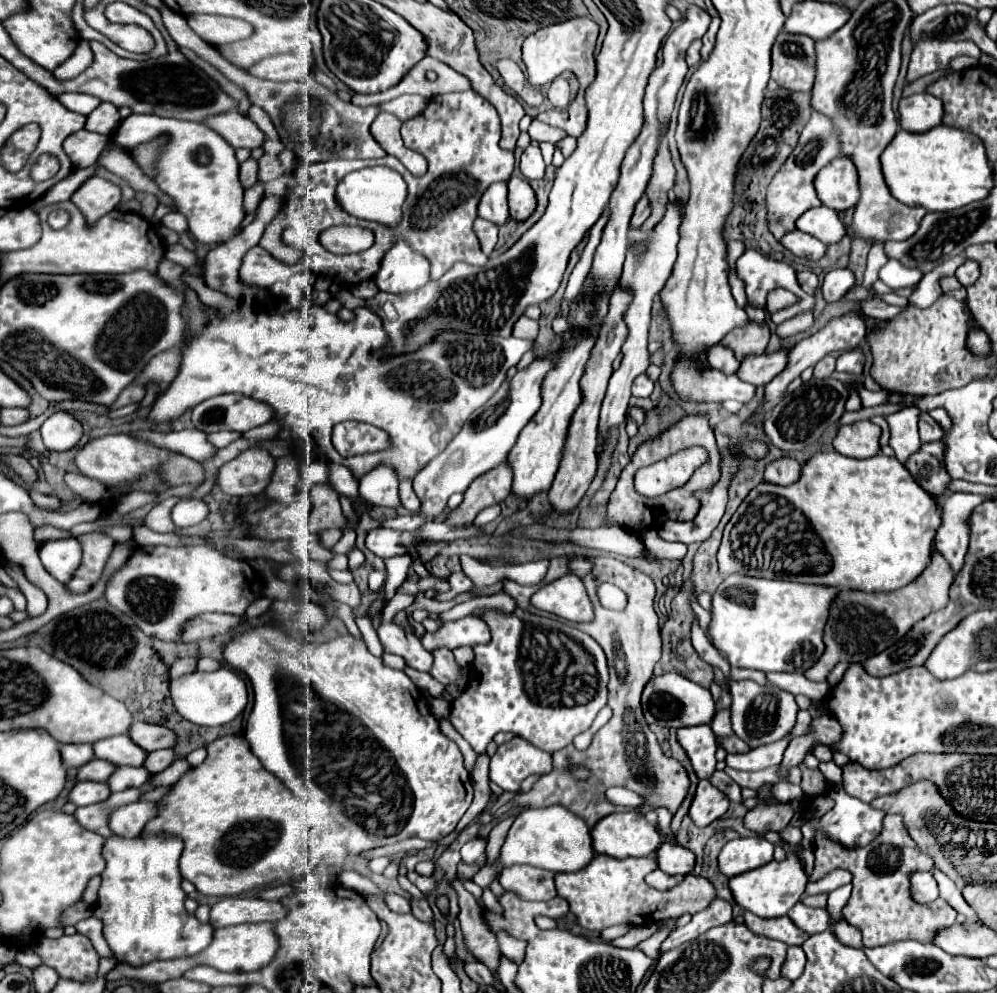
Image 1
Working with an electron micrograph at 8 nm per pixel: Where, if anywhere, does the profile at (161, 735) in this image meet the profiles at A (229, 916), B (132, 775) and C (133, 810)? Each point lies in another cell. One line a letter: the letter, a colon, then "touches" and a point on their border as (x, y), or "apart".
A: apart
B: apart
C: apart

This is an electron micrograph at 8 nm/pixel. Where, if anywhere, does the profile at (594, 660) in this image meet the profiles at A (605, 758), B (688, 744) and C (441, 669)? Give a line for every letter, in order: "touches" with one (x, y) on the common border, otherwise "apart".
A: touches (604, 654)
B: apart
C: touches (466, 683)

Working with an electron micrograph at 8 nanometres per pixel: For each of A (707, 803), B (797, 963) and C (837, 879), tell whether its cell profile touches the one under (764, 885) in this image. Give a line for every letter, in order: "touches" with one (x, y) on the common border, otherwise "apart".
A: apart
B: apart
C: touches (805, 886)

